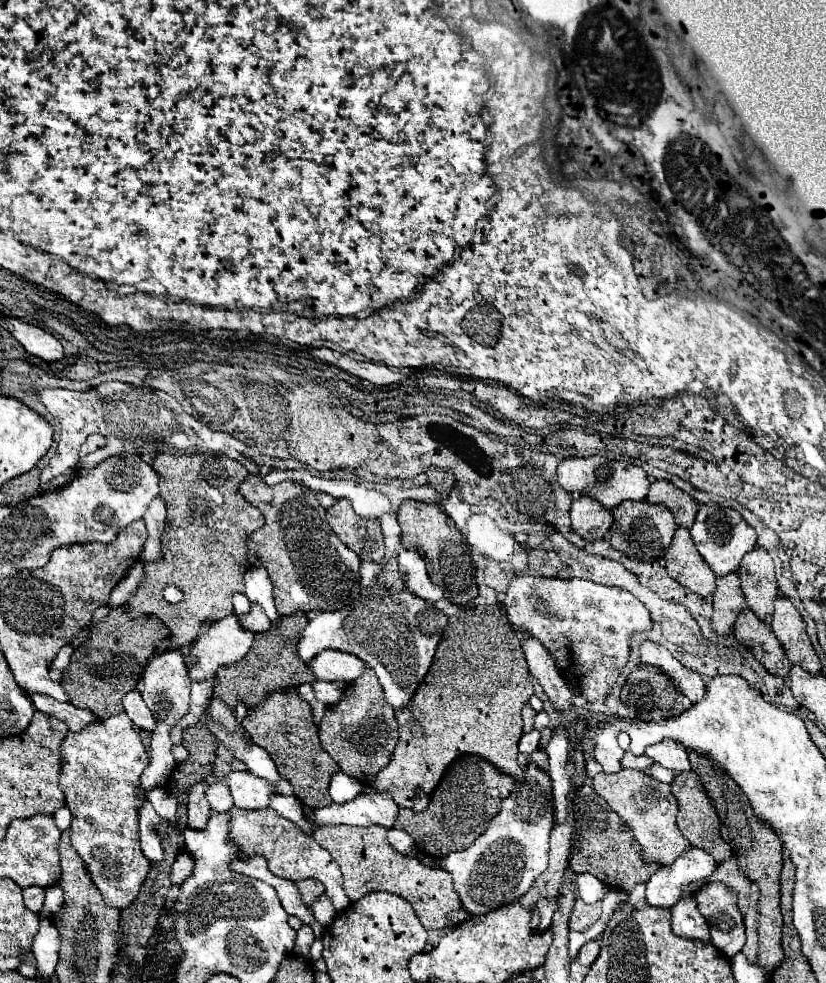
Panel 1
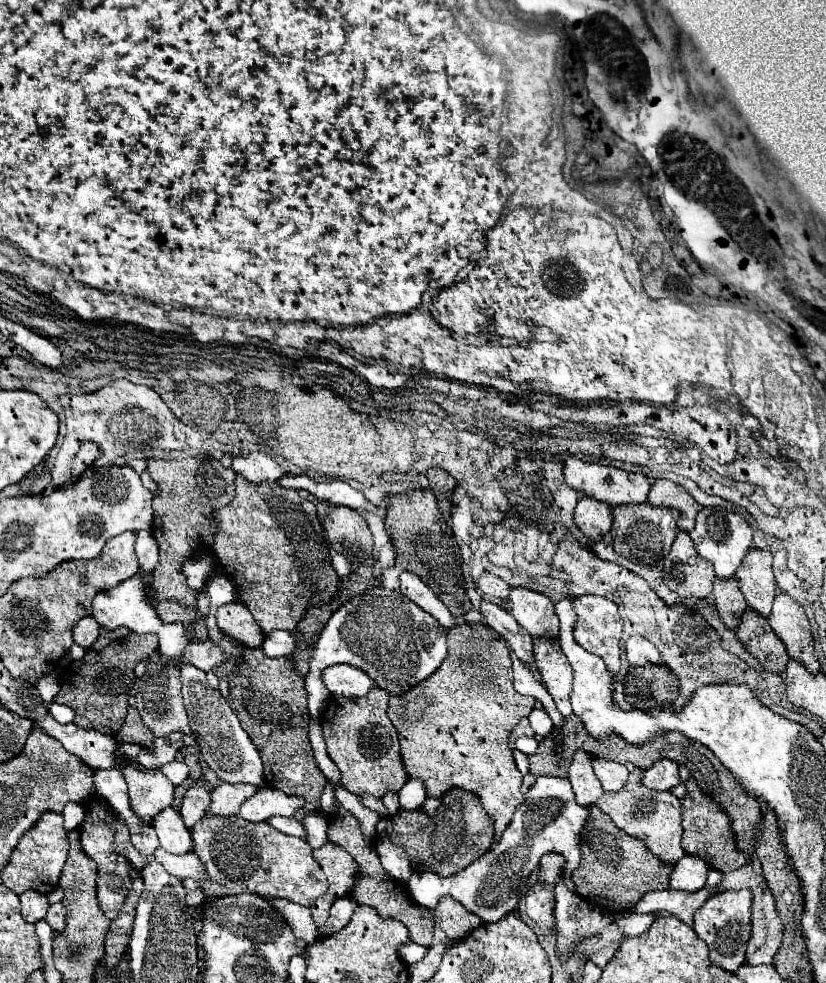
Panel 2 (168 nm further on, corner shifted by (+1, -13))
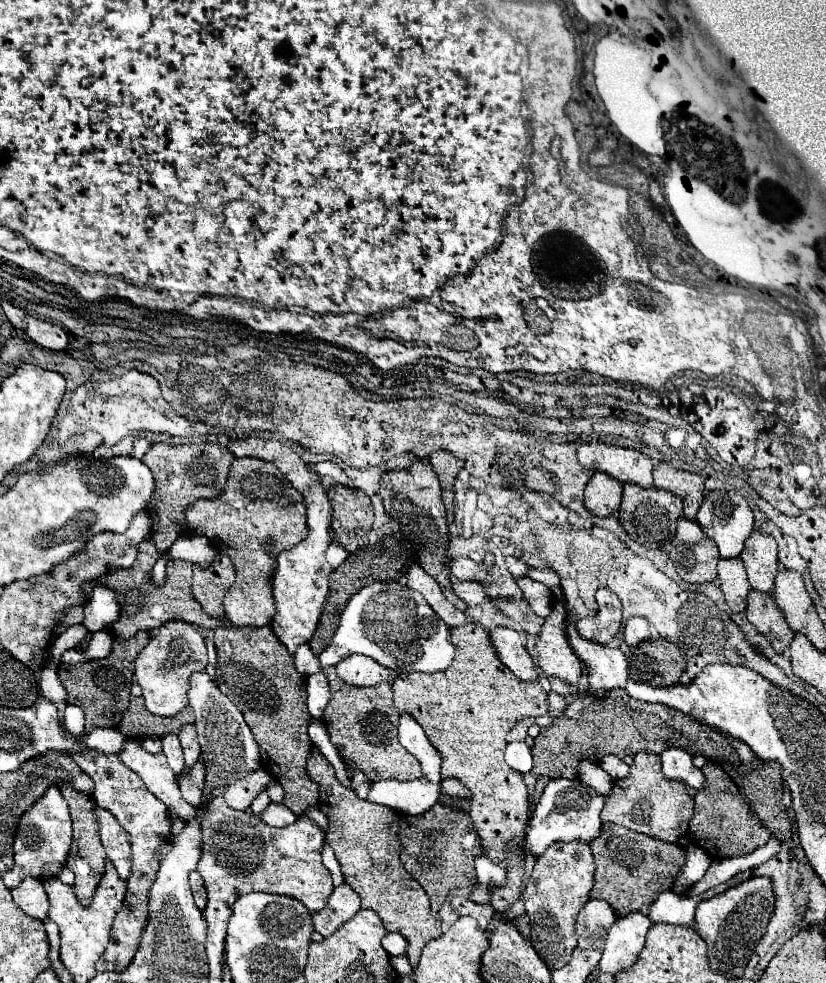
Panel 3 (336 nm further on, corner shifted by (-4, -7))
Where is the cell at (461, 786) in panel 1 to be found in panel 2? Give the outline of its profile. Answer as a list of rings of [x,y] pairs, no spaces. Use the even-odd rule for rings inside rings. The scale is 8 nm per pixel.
[[[452,788],[442,796],[442,806],[434,812],[434,816],[426,818],[424,810],[416,810],[410,814],[394,814],[390,816],[392,834],[390,840],[406,850],[414,872],[434,872],[442,878],[454,876],[482,854],[492,848],[492,828],[490,816],[478,804],[474,794]]]

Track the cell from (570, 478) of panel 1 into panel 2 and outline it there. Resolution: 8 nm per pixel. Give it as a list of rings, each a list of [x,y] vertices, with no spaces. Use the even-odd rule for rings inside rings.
[[[568,458],[566,466],[564,466],[564,476],[566,482],[586,494],[586,496],[594,496],[596,500],[602,500],[610,506],[618,506],[618,504],[642,504],[646,502],[646,496],[650,492],[650,482],[642,472],[624,472],[612,466],[600,466],[600,464],[588,464],[582,462],[578,458]]]

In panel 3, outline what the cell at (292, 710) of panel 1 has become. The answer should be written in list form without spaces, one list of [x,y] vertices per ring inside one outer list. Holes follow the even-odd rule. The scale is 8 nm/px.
[[[225,624],[215,630],[213,638],[217,646],[217,686],[245,716],[261,748],[263,768],[271,772],[273,780],[279,780],[285,790],[283,804],[299,816],[319,800],[319,788],[307,776],[307,760],[313,752],[313,742],[307,734],[311,724],[305,702],[307,676],[297,672],[295,658],[283,648],[271,626],[237,628]]]

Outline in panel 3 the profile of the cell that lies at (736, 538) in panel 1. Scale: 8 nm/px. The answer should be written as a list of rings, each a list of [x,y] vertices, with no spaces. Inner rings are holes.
[[[713,490],[713,492],[707,492],[705,502],[697,512],[697,522],[703,528],[703,532],[717,544],[721,558],[739,558],[743,550],[743,542],[753,532],[753,510],[749,508],[747,500],[739,492]]]

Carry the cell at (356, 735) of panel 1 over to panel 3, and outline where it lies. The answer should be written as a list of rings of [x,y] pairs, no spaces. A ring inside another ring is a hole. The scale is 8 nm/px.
[[[329,670],[331,702],[325,708],[323,724],[331,736],[331,742],[339,750],[341,760],[351,760],[359,772],[363,772],[371,782],[377,780],[415,780],[421,778],[419,760],[411,756],[397,740],[399,712],[393,706],[393,690],[389,682],[381,682],[371,688],[349,686]]]

